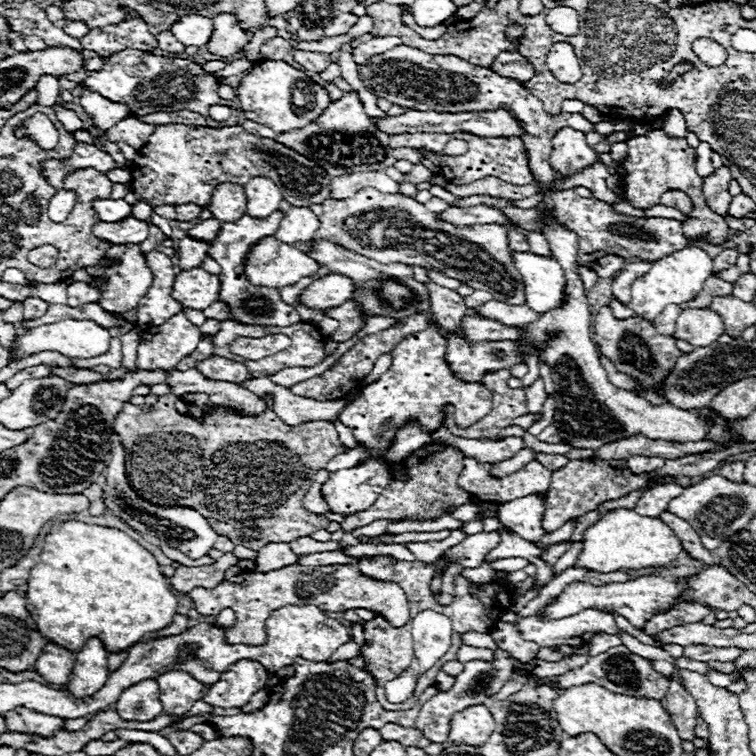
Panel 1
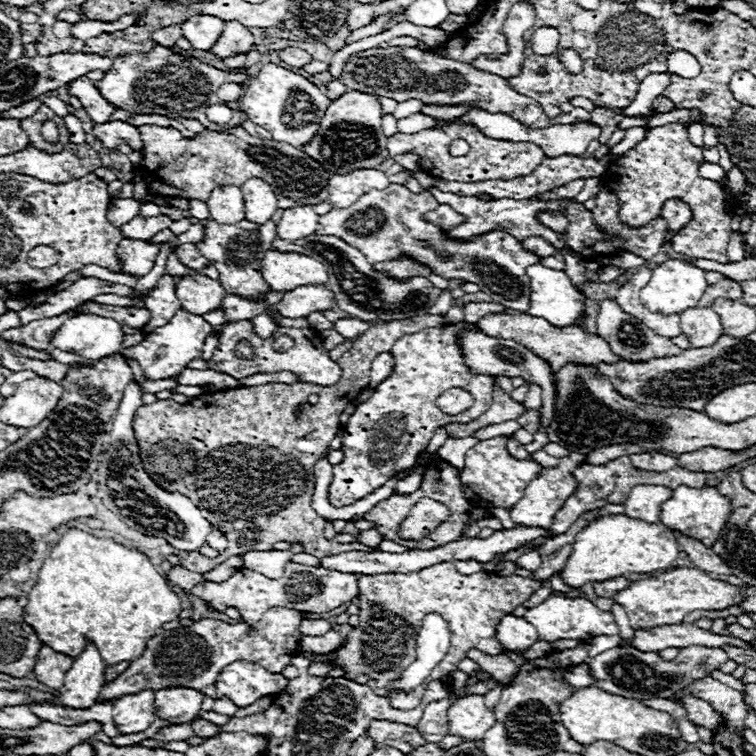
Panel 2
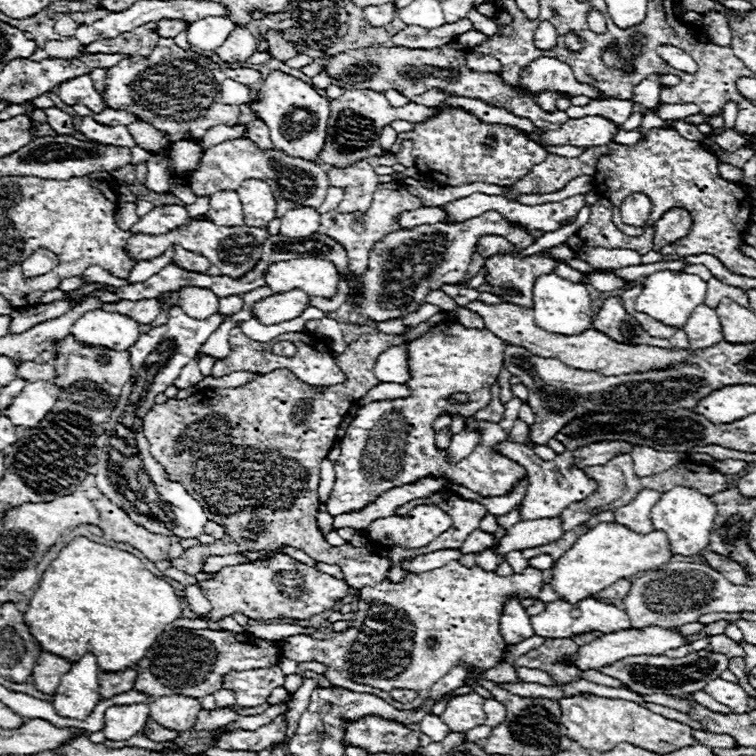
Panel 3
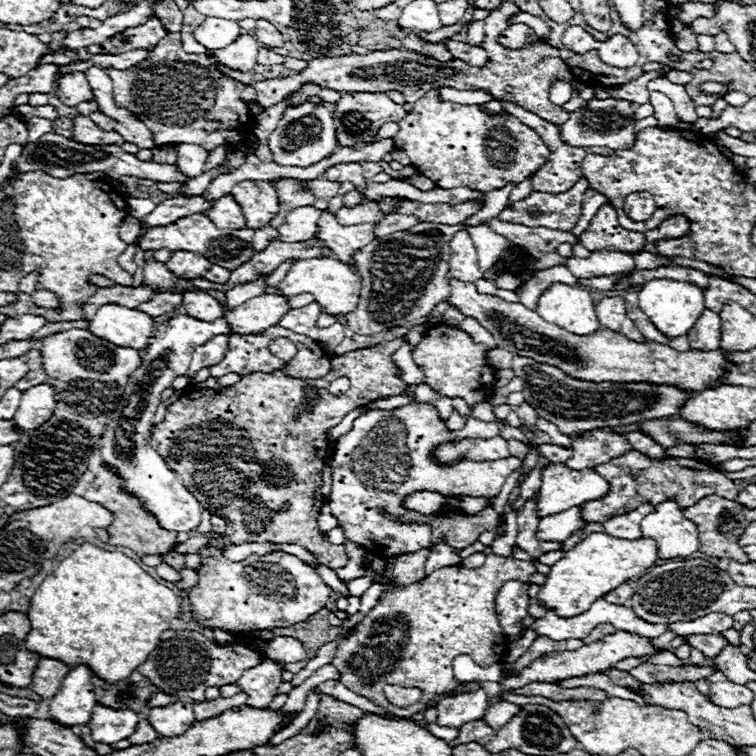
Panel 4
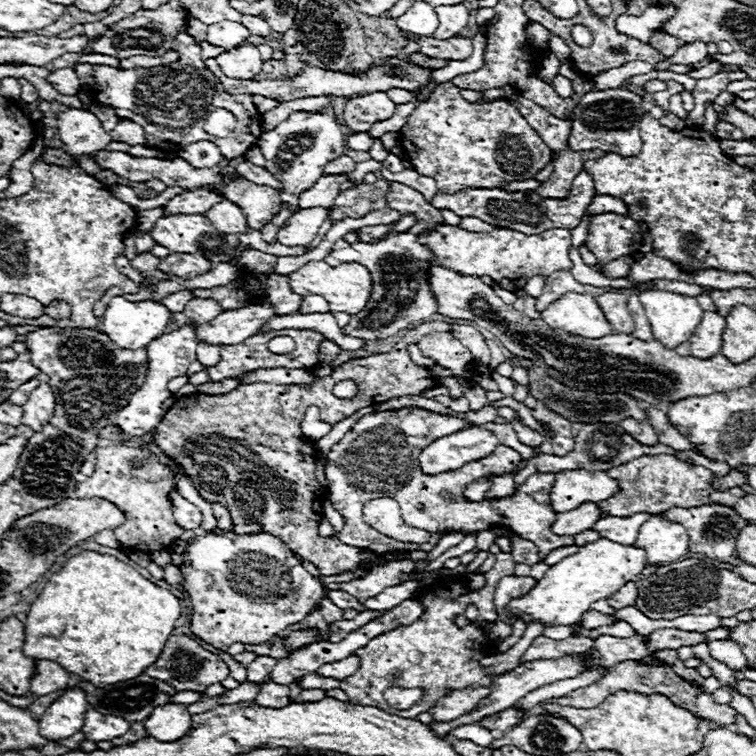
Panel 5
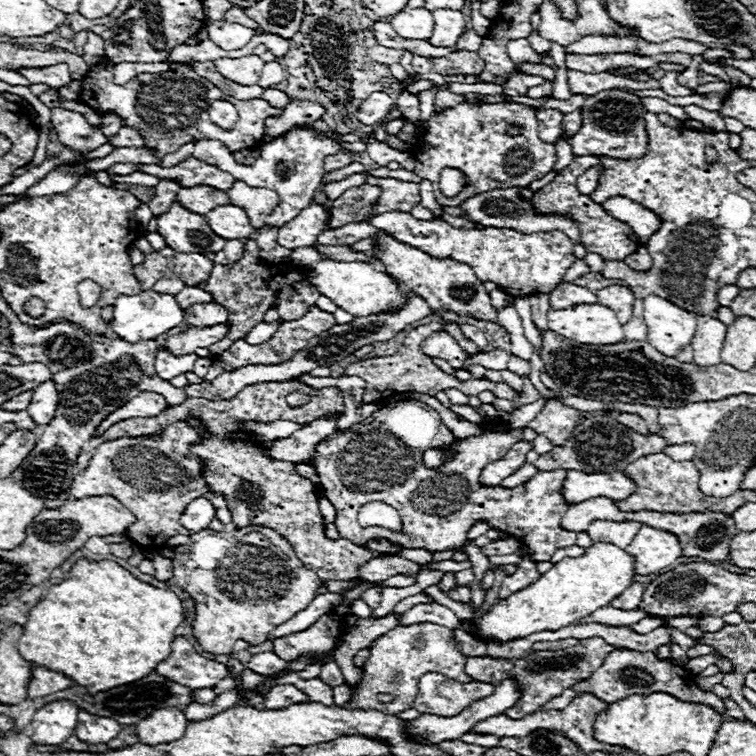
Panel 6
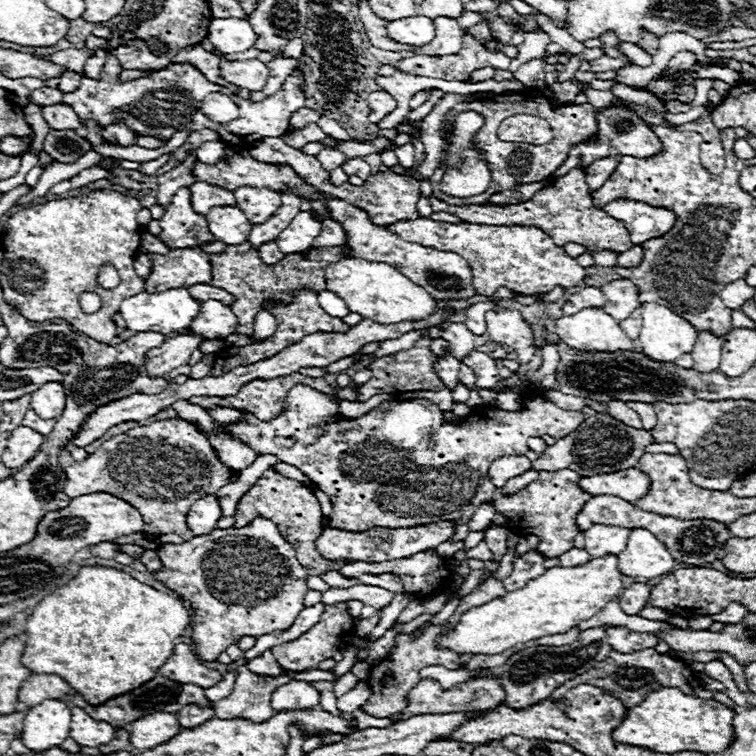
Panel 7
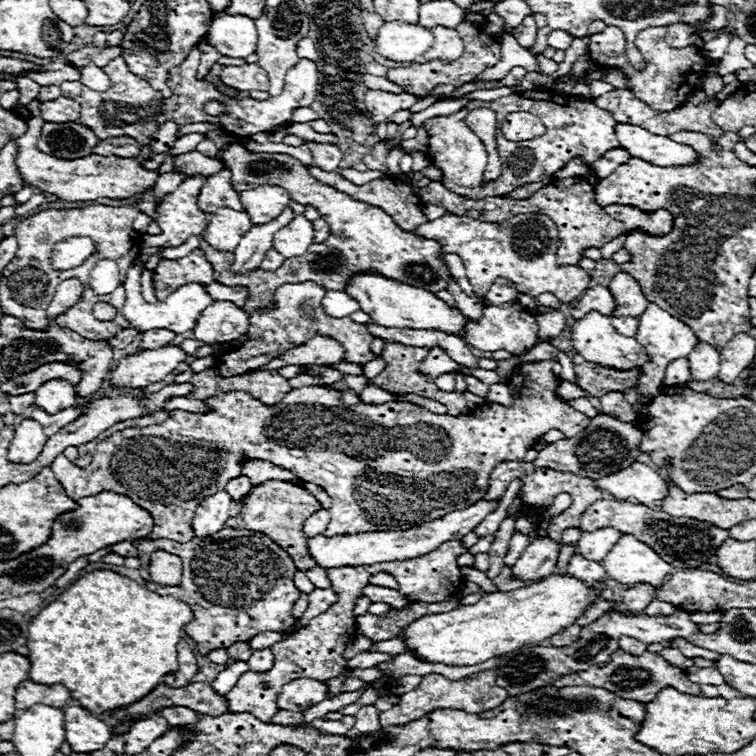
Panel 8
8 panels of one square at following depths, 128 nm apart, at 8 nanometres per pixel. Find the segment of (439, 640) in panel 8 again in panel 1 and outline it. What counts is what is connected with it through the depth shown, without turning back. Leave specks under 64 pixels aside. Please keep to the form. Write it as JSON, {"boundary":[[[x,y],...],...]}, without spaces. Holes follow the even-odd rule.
{"boundary":[[[618,508],[604,514],[594,526],[584,532],[584,550],[578,554],[576,566],[584,566],[596,572],[638,570],[648,566],[666,566],[682,552],[682,544],[674,530],[660,518],[640,516],[634,510]]]}

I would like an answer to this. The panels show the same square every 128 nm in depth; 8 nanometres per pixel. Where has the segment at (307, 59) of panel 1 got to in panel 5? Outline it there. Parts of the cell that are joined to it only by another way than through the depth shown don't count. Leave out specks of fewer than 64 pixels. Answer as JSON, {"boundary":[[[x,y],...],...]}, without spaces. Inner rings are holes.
{"boundary":[[[242,16],[242,24],[246,26],[246,28],[250,28],[250,32],[254,34],[254,36],[268,36],[270,34],[270,26],[268,26],[268,22],[266,20],[262,20],[262,18],[258,18],[258,16]]]}

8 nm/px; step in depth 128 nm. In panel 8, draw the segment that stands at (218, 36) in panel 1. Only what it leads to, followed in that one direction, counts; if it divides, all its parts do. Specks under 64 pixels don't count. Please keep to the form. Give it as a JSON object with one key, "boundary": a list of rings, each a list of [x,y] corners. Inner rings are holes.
{"boundary":[[[244,64],[244,66],[222,66],[220,80],[226,86],[236,90],[260,90],[268,92],[268,74],[258,64]]]}

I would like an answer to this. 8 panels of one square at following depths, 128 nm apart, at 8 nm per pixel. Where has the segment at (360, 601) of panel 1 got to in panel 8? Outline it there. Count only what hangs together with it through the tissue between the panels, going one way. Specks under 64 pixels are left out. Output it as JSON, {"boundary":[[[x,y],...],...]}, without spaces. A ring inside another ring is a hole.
{"boundary":[[[222,528],[210,538],[196,538],[180,544],[168,538],[160,540],[136,540],[140,550],[140,574],[148,582],[150,578],[150,554],[164,550],[180,556],[182,580],[178,586],[160,586],[152,582],[150,590],[158,594],[172,594],[190,604],[192,620],[184,632],[196,642],[196,650],[208,656],[216,648],[228,648],[234,642],[248,642],[258,632],[280,632],[290,628],[298,618],[292,616],[292,606],[300,598],[300,590],[294,584],[298,568],[290,554],[280,548],[270,536],[254,530]]]}

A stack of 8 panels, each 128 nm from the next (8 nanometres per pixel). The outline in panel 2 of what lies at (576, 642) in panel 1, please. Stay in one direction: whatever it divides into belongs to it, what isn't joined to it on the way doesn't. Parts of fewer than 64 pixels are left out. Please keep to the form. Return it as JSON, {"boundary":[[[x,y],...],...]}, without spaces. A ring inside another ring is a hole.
{"boundary":[[[553,592],[540,606],[527,610],[523,618],[536,626],[538,638],[546,642],[570,638],[570,640],[588,640],[596,636],[614,636],[618,634],[618,624],[612,614],[598,610],[592,602],[585,598],[565,598]]]}

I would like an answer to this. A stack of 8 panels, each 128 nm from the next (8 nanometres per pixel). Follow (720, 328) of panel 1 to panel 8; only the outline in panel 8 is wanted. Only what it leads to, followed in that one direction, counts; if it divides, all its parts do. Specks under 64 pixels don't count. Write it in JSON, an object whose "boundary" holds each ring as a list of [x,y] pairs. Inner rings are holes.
{"boundary":[[[698,342],[694,352],[688,356],[690,362],[690,376],[694,380],[710,380],[718,376],[720,370],[720,350],[712,344]]]}

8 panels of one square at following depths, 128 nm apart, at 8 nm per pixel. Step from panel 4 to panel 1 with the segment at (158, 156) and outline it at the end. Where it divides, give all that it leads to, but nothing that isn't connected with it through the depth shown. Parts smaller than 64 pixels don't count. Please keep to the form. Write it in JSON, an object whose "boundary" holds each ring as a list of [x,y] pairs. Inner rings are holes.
{"boundary":[[[106,198],[106,200],[94,200],[94,210],[98,212],[100,220],[114,222],[114,220],[124,220],[126,216],[130,216],[132,206],[124,200]]]}

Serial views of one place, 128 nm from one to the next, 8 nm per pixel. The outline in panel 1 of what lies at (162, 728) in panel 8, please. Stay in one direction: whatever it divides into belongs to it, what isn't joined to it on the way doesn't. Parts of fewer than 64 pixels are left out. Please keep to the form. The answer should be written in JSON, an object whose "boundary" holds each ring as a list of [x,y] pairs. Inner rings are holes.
{"boundary":[[[170,670],[156,678],[162,688],[162,708],[166,714],[182,716],[186,714],[196,700],[204,696],[206,686],[192,678],[188,672]]]}

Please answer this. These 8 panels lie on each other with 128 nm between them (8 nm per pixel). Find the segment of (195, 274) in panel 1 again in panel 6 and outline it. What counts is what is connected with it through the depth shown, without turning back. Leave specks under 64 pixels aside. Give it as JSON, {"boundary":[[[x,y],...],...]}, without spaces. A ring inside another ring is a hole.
{"boundary":[[[206,302],[206,304],[194,304],[186,308],[186,324],[190,326],[212,326],[228,320],[228,312],[224,306],[216,302]]]}

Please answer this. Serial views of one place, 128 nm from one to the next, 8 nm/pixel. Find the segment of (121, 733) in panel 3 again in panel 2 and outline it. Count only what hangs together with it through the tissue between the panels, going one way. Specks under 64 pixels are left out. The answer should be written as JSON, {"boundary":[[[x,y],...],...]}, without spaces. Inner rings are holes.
{"boundary":[[[140,690],[136,694],[120,696],[114,700],[112,718],[122,734],[146,730],[156,720],[154,690]]]}

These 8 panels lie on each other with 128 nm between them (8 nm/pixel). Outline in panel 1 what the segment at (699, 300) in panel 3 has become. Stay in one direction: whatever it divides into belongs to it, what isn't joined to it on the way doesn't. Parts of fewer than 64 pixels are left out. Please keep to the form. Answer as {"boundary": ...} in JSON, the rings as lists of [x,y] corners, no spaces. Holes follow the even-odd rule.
{"boundary":[[[688,246],[682,250],[676,250],[656,262],[652,262],[652,270],[644,276],[636,278],[632,284],[632,300],[630,308],[636,312],[636,316],[654,320],[668,304],[682,304],[688,300],[694,300],[698,292],[704,286],[704,280],[712,276],[712,258],[698,246]]]}

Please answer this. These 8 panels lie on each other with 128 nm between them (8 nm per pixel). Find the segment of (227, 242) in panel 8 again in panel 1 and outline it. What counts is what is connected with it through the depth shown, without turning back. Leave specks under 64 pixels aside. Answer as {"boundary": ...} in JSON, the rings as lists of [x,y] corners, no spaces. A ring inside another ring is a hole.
{"boundary":[[[220,184],[214,188],[208,210],[222,222],[236,222],[246,214],[246,194],[240,184]]]}

